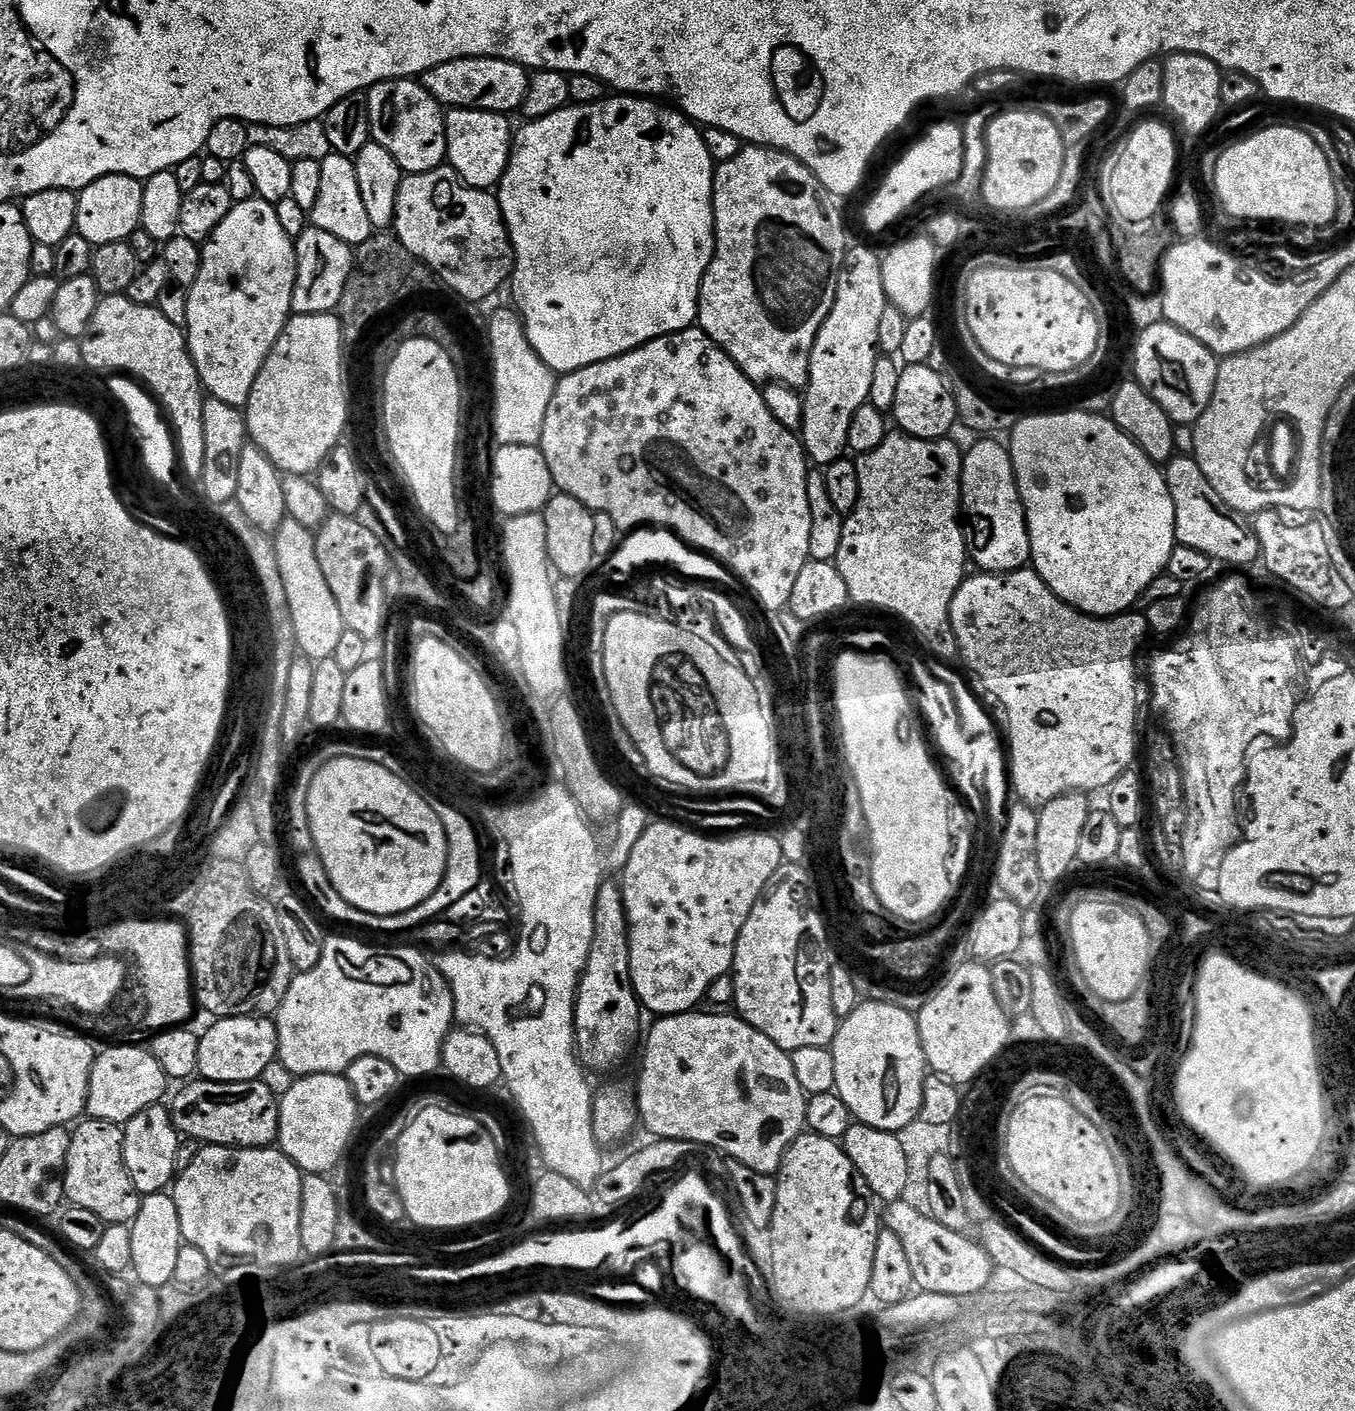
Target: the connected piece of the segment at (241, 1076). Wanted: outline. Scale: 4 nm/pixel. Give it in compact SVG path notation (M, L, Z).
M226 1016L212 1022L200 1036L197 1073L203 1079L229 1084L259 1080L262 1070L277 1059L278 1034L271 1019L262 1016Z

